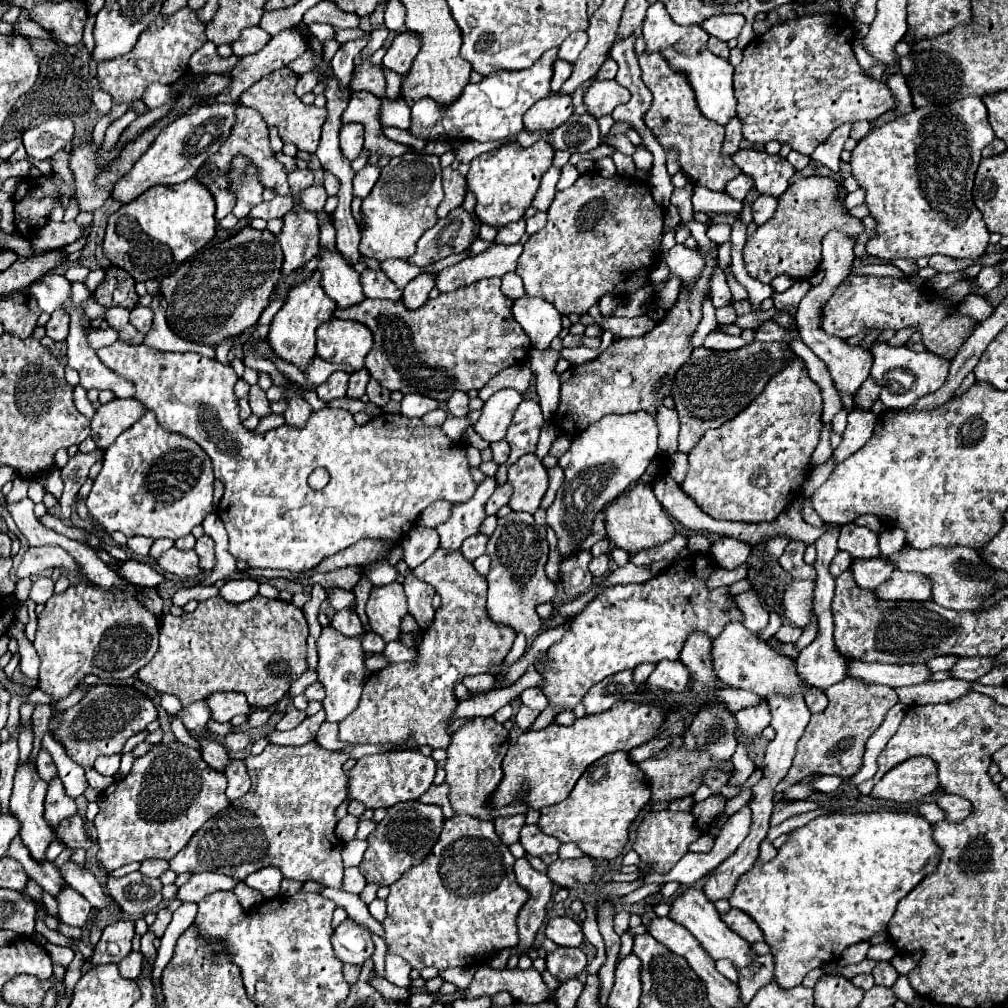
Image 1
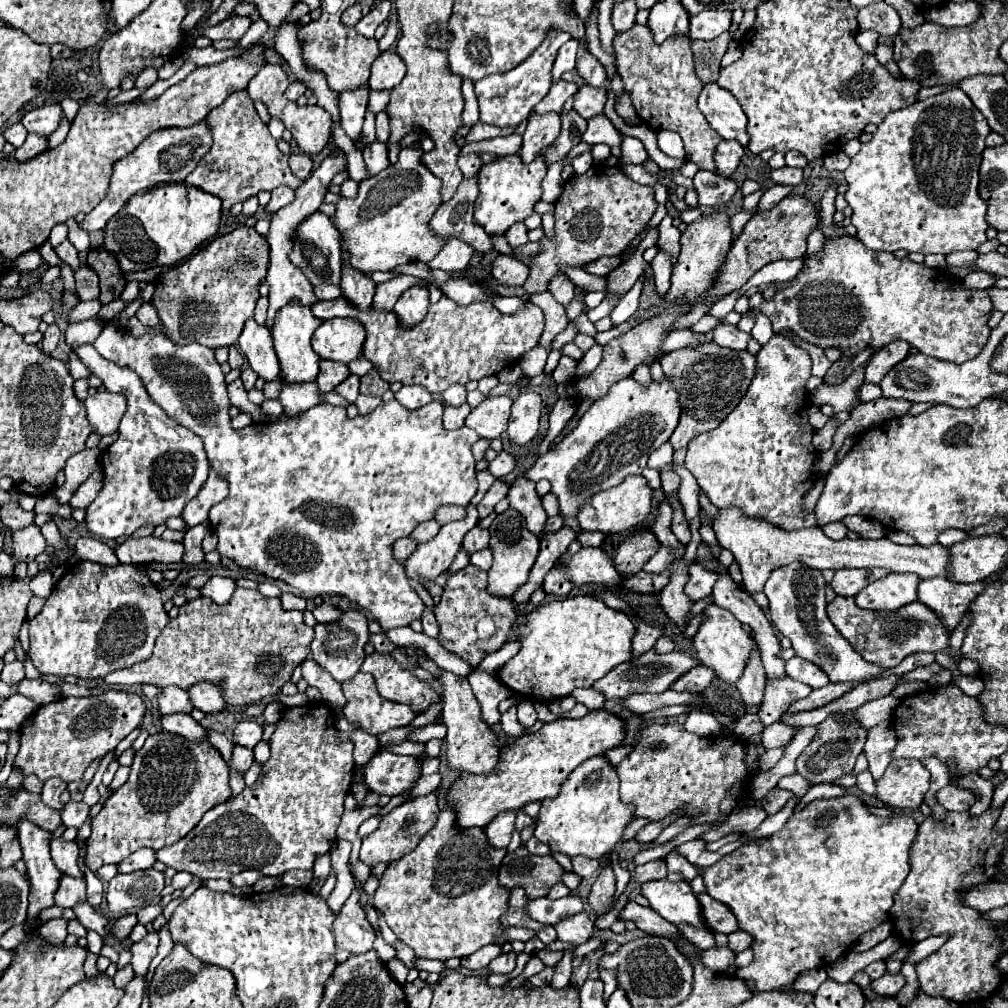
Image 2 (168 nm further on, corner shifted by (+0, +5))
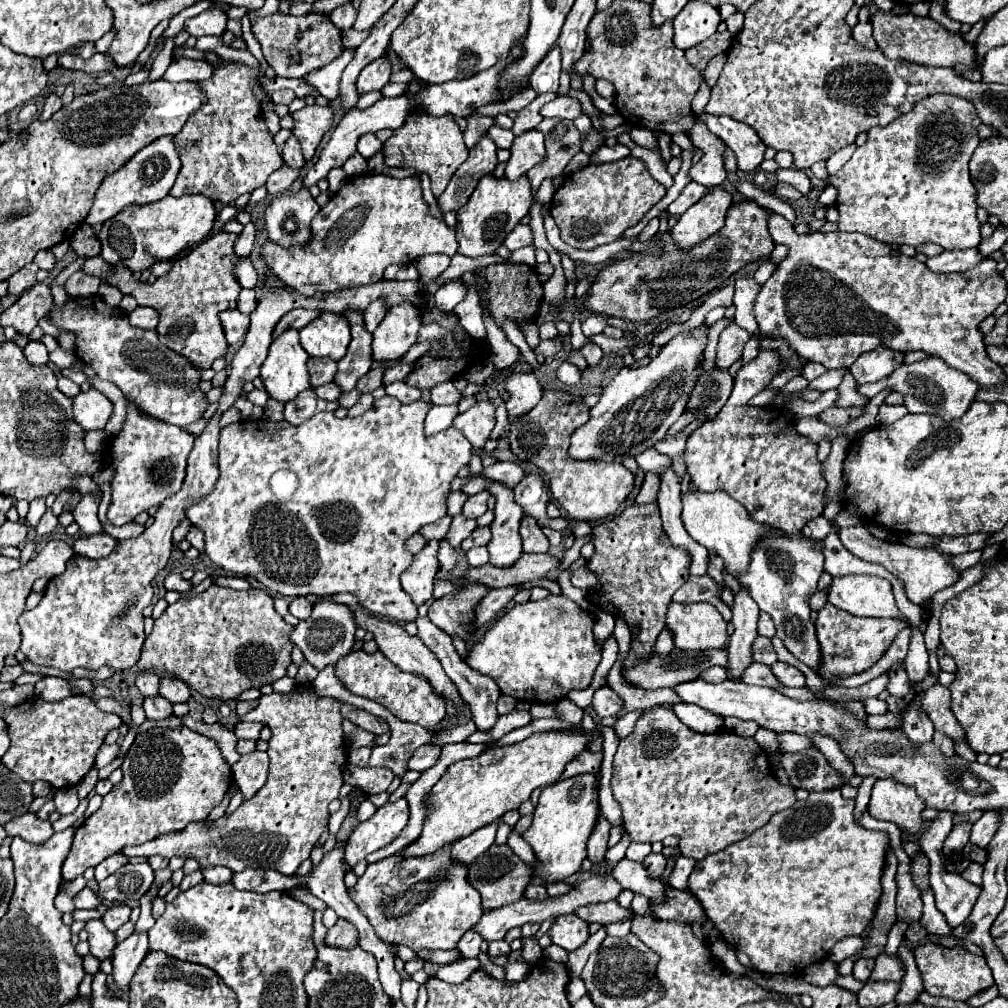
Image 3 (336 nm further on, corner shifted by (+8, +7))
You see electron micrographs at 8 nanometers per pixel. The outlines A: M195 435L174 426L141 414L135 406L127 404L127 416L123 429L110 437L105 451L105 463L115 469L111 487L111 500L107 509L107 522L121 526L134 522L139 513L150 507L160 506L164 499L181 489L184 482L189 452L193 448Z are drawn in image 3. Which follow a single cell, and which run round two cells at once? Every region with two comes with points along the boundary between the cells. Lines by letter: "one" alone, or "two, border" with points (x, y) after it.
A: one

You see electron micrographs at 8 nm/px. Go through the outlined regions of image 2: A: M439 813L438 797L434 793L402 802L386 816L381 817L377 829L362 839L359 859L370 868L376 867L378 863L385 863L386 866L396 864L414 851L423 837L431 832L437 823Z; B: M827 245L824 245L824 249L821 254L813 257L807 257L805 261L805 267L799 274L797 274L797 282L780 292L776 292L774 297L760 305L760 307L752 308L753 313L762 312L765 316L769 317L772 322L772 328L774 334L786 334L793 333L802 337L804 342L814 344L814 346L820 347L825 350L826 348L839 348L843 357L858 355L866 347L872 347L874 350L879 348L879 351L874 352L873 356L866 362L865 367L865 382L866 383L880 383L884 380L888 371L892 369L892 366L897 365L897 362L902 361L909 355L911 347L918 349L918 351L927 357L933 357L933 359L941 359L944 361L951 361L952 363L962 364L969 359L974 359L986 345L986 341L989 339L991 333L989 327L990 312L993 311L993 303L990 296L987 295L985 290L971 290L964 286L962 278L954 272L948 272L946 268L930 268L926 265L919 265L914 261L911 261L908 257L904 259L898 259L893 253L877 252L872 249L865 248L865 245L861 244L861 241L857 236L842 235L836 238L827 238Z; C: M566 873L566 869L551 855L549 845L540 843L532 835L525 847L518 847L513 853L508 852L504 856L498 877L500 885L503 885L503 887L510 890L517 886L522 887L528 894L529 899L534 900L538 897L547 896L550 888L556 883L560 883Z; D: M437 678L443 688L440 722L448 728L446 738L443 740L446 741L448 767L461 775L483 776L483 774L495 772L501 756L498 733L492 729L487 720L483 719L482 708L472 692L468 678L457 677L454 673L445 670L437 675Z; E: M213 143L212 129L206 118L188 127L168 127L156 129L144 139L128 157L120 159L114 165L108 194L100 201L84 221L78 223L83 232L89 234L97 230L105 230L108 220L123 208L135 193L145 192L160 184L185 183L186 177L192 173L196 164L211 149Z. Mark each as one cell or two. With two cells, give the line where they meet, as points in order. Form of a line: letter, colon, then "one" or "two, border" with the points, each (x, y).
A: one
B: two, border (911, 346), (905, 340), (897, 339), (891, 340), (879, 348)
C: two, border (526, 845), (530, 853), (539, 855), (550, 854)
D: one
E: one

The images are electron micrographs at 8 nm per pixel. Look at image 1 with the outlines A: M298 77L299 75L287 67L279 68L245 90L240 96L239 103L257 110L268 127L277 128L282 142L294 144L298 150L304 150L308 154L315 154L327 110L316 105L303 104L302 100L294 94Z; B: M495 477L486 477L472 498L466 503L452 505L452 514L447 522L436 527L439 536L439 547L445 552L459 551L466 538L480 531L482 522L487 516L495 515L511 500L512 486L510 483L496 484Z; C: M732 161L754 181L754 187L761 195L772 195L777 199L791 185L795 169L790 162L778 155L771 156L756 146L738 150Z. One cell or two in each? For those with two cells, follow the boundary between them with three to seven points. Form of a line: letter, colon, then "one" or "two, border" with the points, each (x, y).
A: one
B: two, border (497, 486), (485, 502), (484, 512), (487, 515)
C: one

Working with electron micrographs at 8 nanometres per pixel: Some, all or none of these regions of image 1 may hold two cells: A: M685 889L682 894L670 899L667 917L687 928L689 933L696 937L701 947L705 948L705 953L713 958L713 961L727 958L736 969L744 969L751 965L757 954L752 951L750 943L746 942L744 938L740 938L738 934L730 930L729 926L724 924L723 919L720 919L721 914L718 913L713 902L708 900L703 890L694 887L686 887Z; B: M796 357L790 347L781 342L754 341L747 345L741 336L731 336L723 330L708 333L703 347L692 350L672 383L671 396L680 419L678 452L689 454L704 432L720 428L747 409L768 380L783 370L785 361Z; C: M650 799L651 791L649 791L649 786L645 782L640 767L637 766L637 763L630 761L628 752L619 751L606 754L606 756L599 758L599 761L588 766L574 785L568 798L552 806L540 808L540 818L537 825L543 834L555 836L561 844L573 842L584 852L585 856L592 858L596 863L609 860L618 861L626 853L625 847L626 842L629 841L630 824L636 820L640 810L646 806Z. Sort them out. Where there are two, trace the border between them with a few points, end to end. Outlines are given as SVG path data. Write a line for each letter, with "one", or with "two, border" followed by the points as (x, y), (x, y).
A: one
B: two, border (746, 345), (731, 350), (703, 347)
C: one

